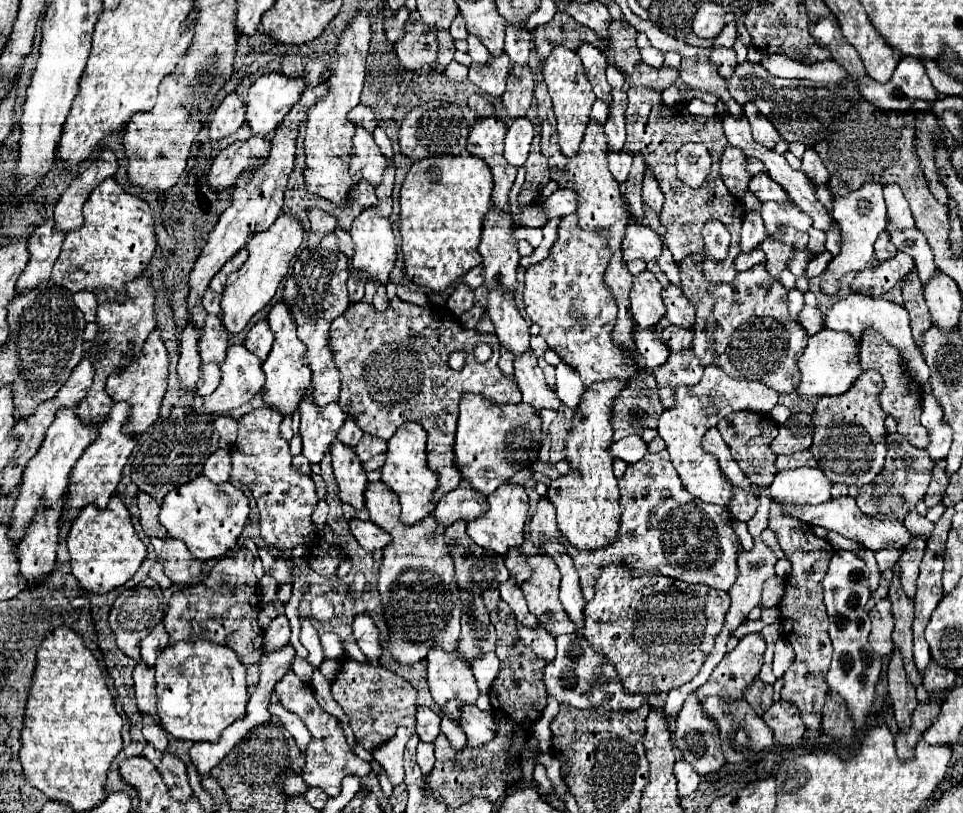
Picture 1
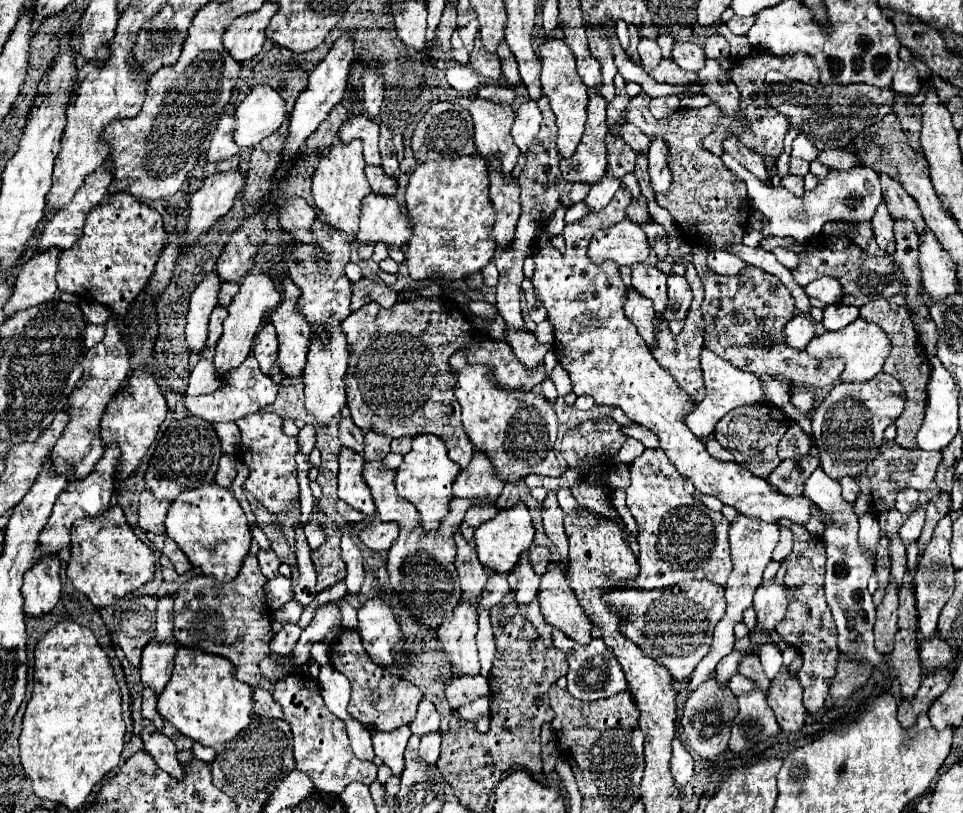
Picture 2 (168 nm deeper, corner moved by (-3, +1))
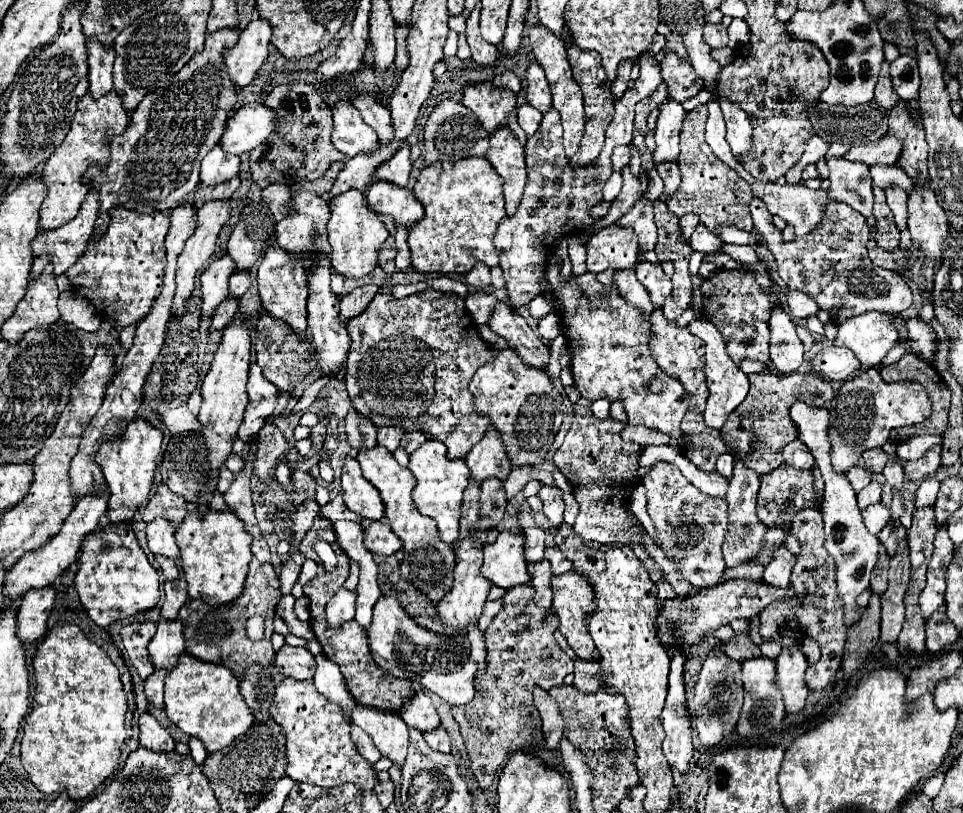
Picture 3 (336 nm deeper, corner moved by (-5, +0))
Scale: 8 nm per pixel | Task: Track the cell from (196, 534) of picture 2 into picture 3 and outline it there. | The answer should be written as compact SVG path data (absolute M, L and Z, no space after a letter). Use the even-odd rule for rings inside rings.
M195 509L187 511L187 517L175 533L179 545L181 569L189 583L189 599L201 599L207 605L229 605L243 593L249 563L253 559L253 537L243 529L243 521L233 511L207 511L203 517Z

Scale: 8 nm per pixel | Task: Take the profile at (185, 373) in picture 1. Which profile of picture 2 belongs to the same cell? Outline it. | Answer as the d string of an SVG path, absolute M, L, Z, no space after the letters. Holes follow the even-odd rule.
M211 272L205 276L205 280L195 288L189 302L187 312L187 348L191 354L201 354L207 340L207 320L213 308L217 306L217 294L219 294L221 282L217 280L217 274Z

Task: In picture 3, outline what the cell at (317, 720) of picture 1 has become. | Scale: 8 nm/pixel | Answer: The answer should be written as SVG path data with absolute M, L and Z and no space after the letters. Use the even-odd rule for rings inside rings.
M285 677L277 689L273 703L269 707L271 719L285 733L287 749L287 775L295 781L319 785L319 787L339 787L343 783L355 783L361 789L373 789L377 785L377 775L367 759L359 755L355 743L349 735L349 721L343 709L323 697L313 681L297 681Z

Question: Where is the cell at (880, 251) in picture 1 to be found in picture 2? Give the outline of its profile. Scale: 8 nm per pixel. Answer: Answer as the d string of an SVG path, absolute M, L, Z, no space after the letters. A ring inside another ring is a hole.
M885 202L879 204L873 220L873 232L875 232L875 240L879 244L881 250L885 250L887 254L893 254L895 252L895 234L893 234L893 218L889 216L887 208L885 208Z

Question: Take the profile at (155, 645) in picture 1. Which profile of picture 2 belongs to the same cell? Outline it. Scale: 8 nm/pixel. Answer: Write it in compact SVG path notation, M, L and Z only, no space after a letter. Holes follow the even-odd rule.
M163 594L157 606L157 626L155 638L169 640L173 636L173 594Z

